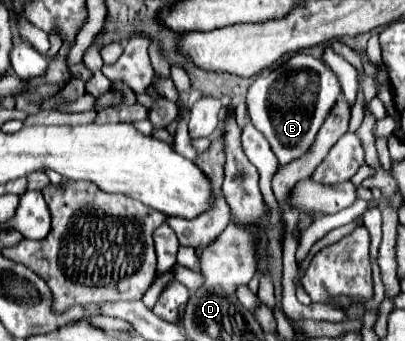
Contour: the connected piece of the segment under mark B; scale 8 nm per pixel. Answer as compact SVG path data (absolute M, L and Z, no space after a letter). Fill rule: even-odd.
M306 51L294 53L286 63L274 67L272 71L264 71L256 77L246 93L248 117L254 127L268 139L278 163L290 163L294 159L304 157L338 97L342 95L342 87L332 69L312 57Z

